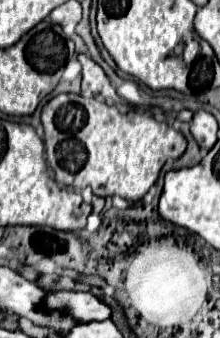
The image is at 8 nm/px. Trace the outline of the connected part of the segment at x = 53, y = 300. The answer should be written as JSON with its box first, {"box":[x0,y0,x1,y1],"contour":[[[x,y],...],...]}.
{"box":[46,292,112,322],"contour":[[[48,292],[46,310],[60,308],[64,308],[64,312],[68,312],[78,322],[112,318],[112,308],[90,292]]]}

